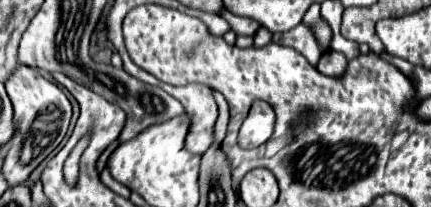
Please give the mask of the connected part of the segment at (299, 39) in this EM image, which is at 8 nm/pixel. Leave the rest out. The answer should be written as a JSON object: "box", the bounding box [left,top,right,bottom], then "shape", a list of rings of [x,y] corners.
{"box":[273,23,321,66],"shape":[[[300,23],[295,26],[293,30],[283,34],[273,34],[273,42],[279,43],[283,46],[291,46],[297,52],[301,52],[313,66],[317,66],[317,60],[321,56],[321,46],[313,34],[313,30],[309,30],[309,26]]]}

